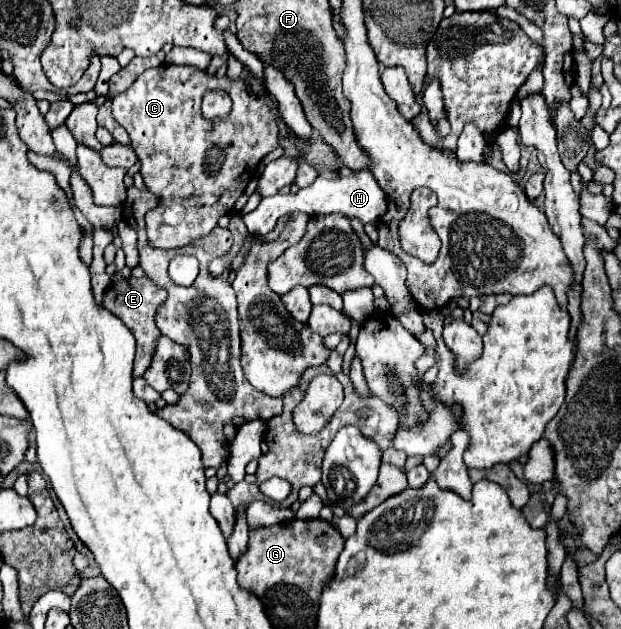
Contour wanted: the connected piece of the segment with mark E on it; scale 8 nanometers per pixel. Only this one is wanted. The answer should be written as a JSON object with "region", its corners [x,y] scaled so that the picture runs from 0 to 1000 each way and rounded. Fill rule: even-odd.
{"region":[[[216,440],[196,444],[193,450],[177,453],[171,459],[164,488],[174,491],[177,498],[184,498],[196,514],[203,514],[203,520],[209,523],[209,529],[219,539],[219,568],[216,568],[216,593],[213,593],[216,603],[229,599],[232,590],[235,590],[235,580],[242,580],[242,561],[248,558],[248,542],[251,542],[254,529],[258,529],[251,514],[248,514],[248,498],[251,498],[254,485],[264,475],[267,475],[267,463],[254,459],[238,440],[229,440],[229,444],[216,444]]]}

